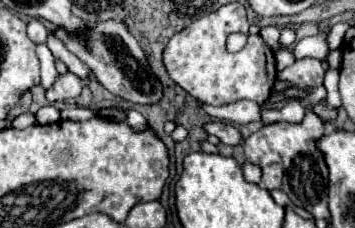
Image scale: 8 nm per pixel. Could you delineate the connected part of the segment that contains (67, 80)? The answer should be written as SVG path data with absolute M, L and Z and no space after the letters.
M67 72L67 74L59 76L57 82L47 90L47 100L53 104L53 102L67 100L67 98L75 98L81 94L81 88L83 88L83 80L73 76L71 72Z

